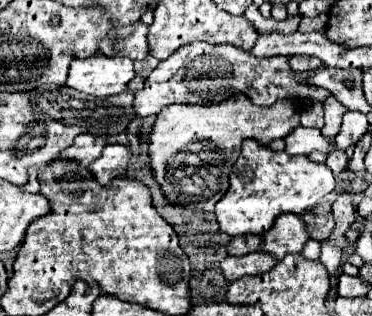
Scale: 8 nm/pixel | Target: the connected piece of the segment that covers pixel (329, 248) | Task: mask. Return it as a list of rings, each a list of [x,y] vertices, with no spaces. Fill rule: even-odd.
[[[331,240],[321,242],[321,246],[323,246],[323,252],[321,252],[321,258],[319,258],[319,260],[325,264],[325,268],[329,270],[329,274],[333,276],[333,274],[337,272],[339,264],[341,264],[343,248],[341,248],[341,246],[337,246],[337,244],[333,244]]]

